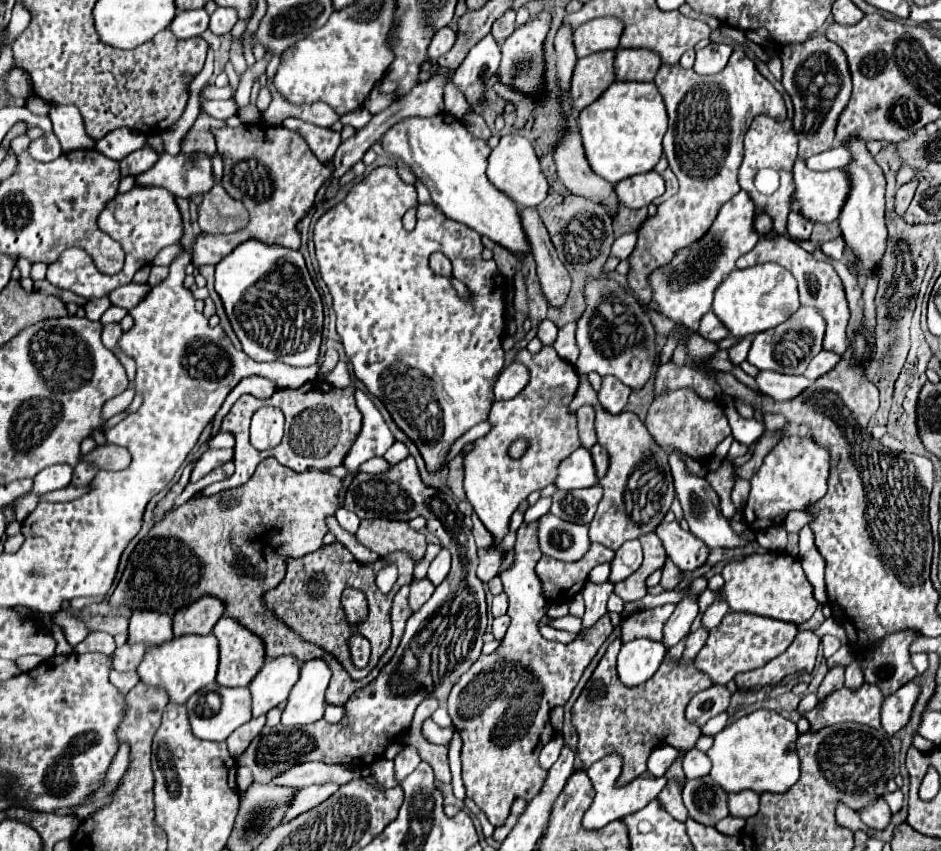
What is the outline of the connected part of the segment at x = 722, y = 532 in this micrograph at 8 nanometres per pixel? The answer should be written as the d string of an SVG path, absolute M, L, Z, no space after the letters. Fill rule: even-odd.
M673 451L669 453L669 465L671 465L673 479L675 479L677 499L679 499L681 507L683 507L683 515L685 515L685 521L689 523L689 531L695 537L701 537L707 547L739 547L739 545L745 545L747 541L755 539L755 535L751 531L743 531L741 535L737 535L737 533L731 531L729 521L723 517L723 513L719 513L717 493L711 489L711 485L703 477L687 473L683 461Z

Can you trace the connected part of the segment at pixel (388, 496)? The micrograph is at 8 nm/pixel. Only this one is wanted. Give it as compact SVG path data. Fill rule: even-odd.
M413 457L403 459L395 467L391 467L387 473L381 475L369 475L369 473L359 473L353 483L347 489L345 509L351 509L359 519L371 519L371 517L385 517L385 519L395 519L395 521L409 521L417 515L427 519L427 531L439 537L441 545L451 551L453 565L449 575L443 579L443 583L435 589L431 599L415 611L405 627L405 635L391 657L391 661L381 669L375 681L365 685L363 689L357 689L351 699L345 705L345 717L343 721L329 725L325 719L319 719L317 723L303 725L303 727L285 727L285 725L275 725L275 727L263 727L259 737L251 741L251 745L237 757L239 765L245 765L253 771L253 779L259 783L269 783L275 779L275 775L285 773L287 769L301 765L305 761L325 761L325 763L353 763L355 767L367 767L375 759L383 757L387 745L395 743L401 733L411 729L413 723L413 713L415 707L425 699L425 697L435 697L439 701L447 699L447 693L455 685L455 681L475 663L475 659L481 655L483 647L483 633L487 627L487 603L485 603L485 589L481 579L477 577L477 545L473 541L473 533L465 527L463 523L463 513L457 509L457 503L451 495L445 495L443 491L425 485L421 479L421 473L417 469L417 463Z

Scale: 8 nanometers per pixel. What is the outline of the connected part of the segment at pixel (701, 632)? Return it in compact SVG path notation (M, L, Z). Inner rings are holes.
M697 629L697 631L693 631L689 637L687 637L687 641L685 641L685 651L683 651L683 663L689 663L695 655L697 655L697 651L705 645L705 641L707 641L707 631L705 629Z

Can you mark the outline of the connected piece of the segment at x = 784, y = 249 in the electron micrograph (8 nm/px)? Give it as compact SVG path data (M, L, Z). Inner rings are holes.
M777 235L777 237L761 237L761 241L749 251L745 253L743 257L739 257L737 261L737 267L739 269L745 269L745 267L751 267L751 265L757 265L757 263L767 263L767 261L773 261L773 263L779 263L781 267L785 267L799 283L799 299L801 299L801 305L807 305L807 307L817 307L819 313L823 313L825 317L825 341L823 341L823 347L827 351L835 351L839 355L843 355L845 347L847 347L847 335L845 335L845 329L847 329L847 323L850 319L850 310L847 307L847 297L845 297L845 289L843 289L843 283L839 279L839 275L835 273L835 269L831 267L831 263L825 263L825 261L815 261L811 253L807 253L803 247L799 247L795 241L791 241L789 237L785 235Z

